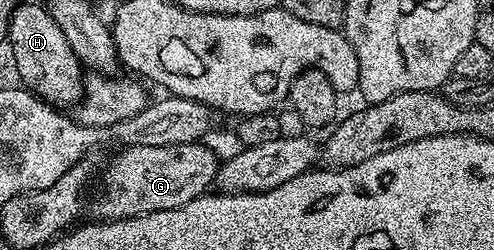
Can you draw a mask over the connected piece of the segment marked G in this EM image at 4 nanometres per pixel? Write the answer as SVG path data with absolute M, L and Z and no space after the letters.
M201 141L169 147L128 145L120 149L104 175L104 200L100 203L104 210L103 218L129 219L146 213L178 209L205 194L215 184L216 171L221 164L206 144Z

